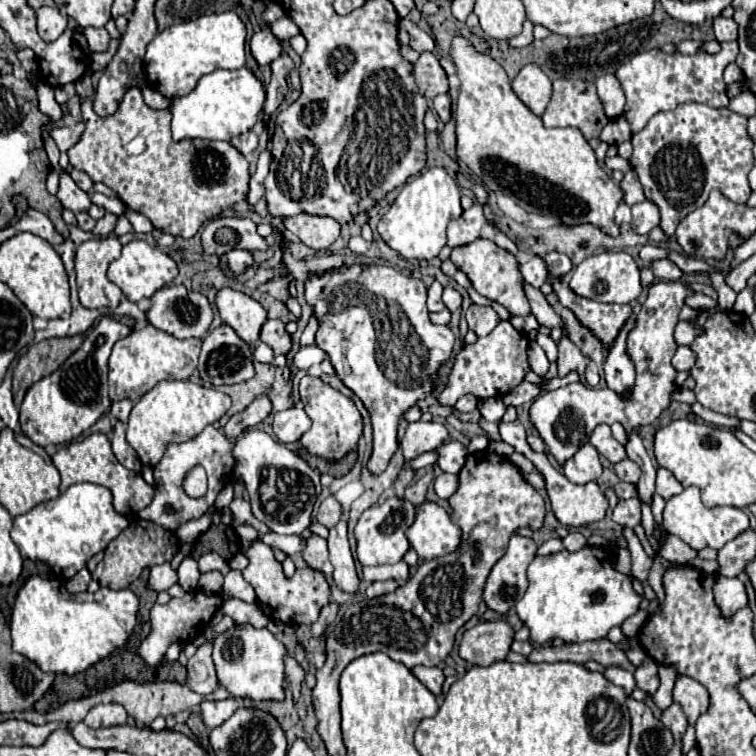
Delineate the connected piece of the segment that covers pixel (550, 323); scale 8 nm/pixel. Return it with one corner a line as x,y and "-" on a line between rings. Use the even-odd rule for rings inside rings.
524,283
524,291
526,291
526,297
528,297
528,301
530,301
532,315
538,319
538,323
544,325
544,327
550,327
550,329
560,327
562,333
564,333
564,337
568,337
568,329
564,329
564,321
562,321
562,317
554,313
552,305
546,301
546,297
542,295
542,291
530,287
528,283

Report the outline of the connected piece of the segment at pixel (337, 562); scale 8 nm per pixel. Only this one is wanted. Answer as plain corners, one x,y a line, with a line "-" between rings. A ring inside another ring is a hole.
342,517
342,521
330,529
328,549
330,549
330,561
334,565
334,583
342,591
350,593
358,591
360,579
356,575
354,557
350,553
350,543
346,537
346,517

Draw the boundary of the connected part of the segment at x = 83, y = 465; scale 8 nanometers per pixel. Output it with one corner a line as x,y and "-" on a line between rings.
92,433
80,441
72,441
64,447
60,447
54,455
52,455
52,463
56,465
56,469
62,475
62,485
60,491
66,491
70,485
74,483
98,483
104,485
112,491
114,495
114,509
122,515
134,515
132,511
140,511
144,507
148,507
152,503
154,497
154,489
142,479
142,475
126,469
124,465
120,465
112,453
110,441
104,433

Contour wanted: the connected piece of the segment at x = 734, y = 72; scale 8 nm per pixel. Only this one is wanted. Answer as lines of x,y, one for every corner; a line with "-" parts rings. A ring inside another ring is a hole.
730,63
724,71
724,83
730,85
730,83
736,83
736,81
742,81
744,73
740,73
740,67
736,63

